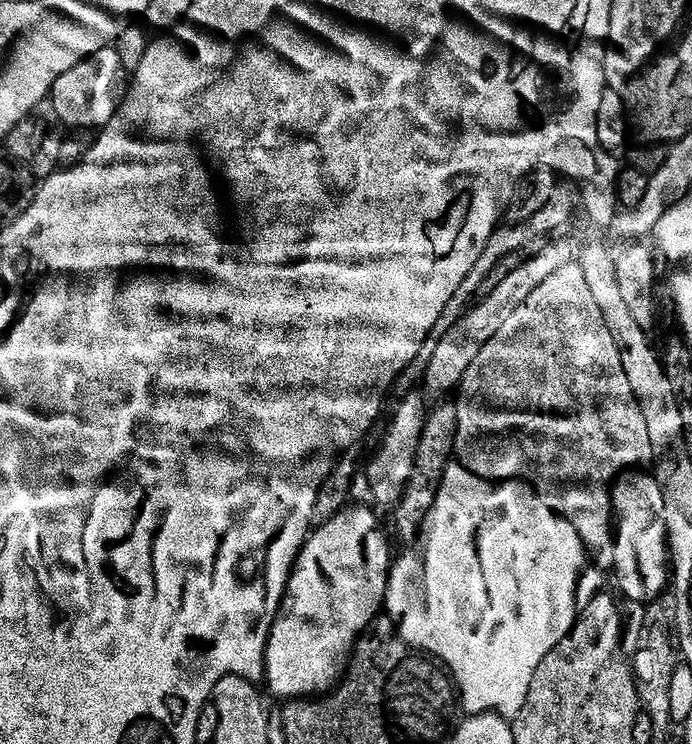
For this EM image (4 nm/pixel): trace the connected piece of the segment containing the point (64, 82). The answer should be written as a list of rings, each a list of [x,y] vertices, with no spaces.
[[[109,46],[78,62],[74,70],[66,70],[66,74],[62,74],[58,82],[54,82],[50,99],[54,110],[58,110],[58,118],[65,129],[99,130],[110,122],[110,118],[114,118],[128,93],[129,83],[126,72],[124,76],[124,60],[120,57],[119,50],[116,46]]]

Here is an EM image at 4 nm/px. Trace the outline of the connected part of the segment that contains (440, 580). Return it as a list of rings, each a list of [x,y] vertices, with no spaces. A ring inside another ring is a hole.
[[[458,462],[448,465],[446,474],[442,478],[442,486],[438,490],[438,498],[434,498],[434,506],[430,506],[430,514],[426,514],[423,526],[420,527],[420,535],[414,546],[395,557],[392,572],[388,575],[388,593],[384,599],[384,608],[387,615],[398,625],[398,635],[403,638],[411,648],[419,650],[440,661],[448,669],[457,689],[458,704],[465,708],[468,716],[481,716],[484,712],[490,712],[505,718],[515,718],[526,706],[526,698],[530,694],[530,682],[534,678],[534,670],[538,670],[542,658],[566,638],[568,631],[576,625],[578,615],[578,603],[576,595],[580,592],[580,575],[584,572],[584,560],[586,564],[586,549],[582,538],[578,538],[578,530],[566,522],[558,513],[552,512],[542,502],[531,484],[518,480],[493,483],[491,480],[483,480],[470,470],[466,470]]]

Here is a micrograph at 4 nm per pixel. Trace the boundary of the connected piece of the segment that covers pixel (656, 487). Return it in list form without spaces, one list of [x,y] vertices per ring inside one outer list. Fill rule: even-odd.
[[[636,470],[631,474],[621,476],[612,485],[612,515],[616,533],[614,575],[616,575],[616,584],[620,587],[621,593],[619,592],[619,595],[621,597],[624,595],[626,599],[640,604],[639,606],[647,606],[653,600],[661,599],[670,584],[670,553],[666,518],[664,517],[664,495],[662,494],[662,486],[656,481],[655,475],[644,470]]]

